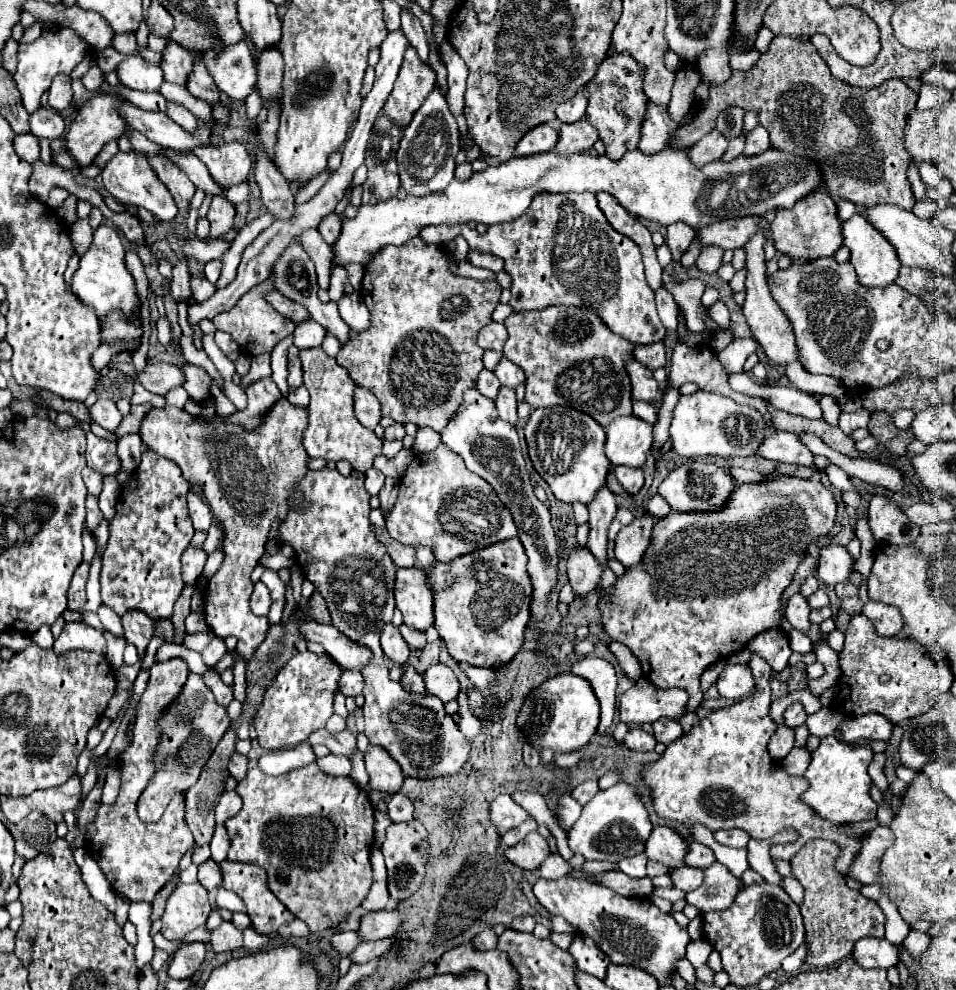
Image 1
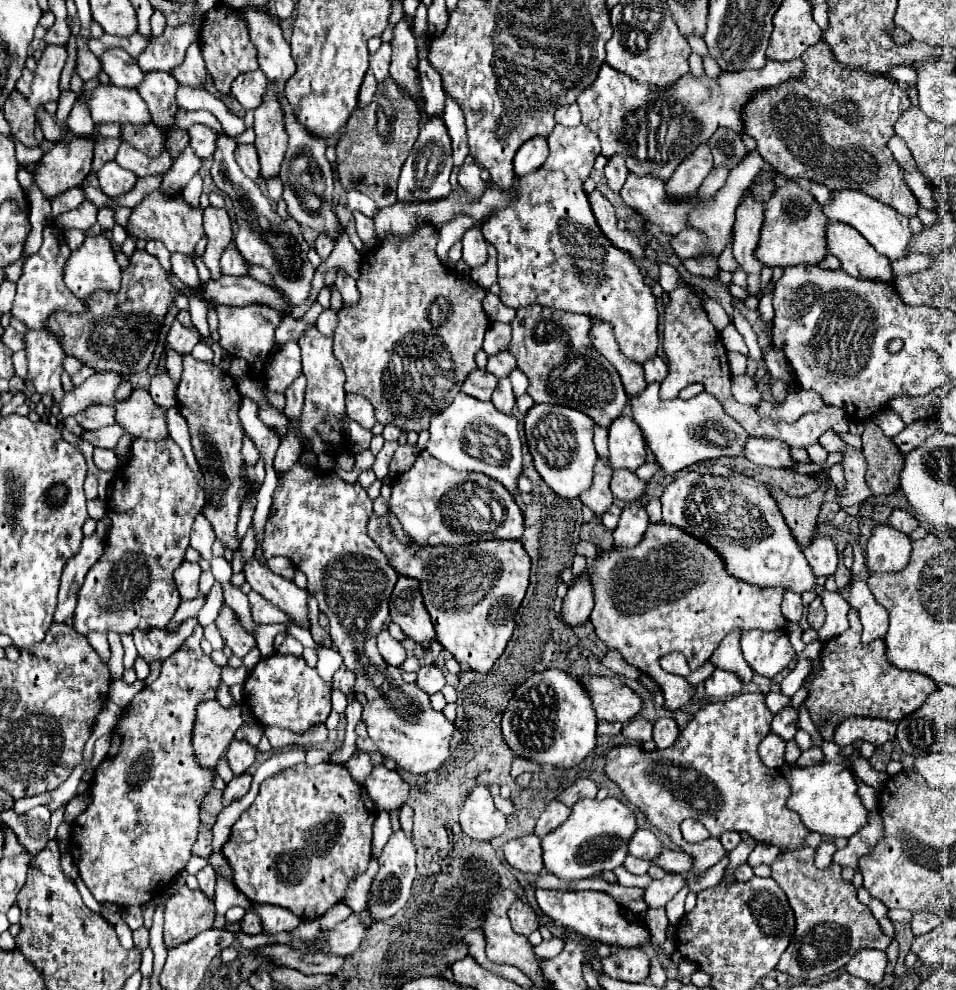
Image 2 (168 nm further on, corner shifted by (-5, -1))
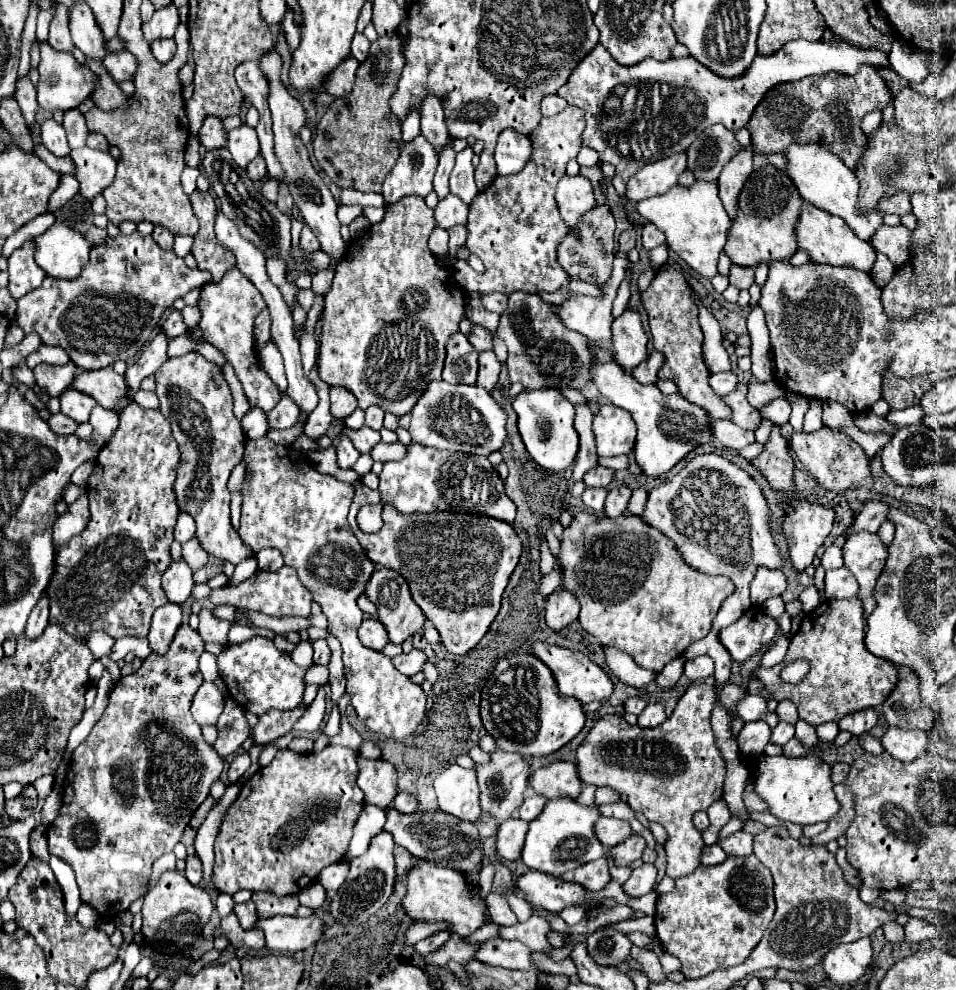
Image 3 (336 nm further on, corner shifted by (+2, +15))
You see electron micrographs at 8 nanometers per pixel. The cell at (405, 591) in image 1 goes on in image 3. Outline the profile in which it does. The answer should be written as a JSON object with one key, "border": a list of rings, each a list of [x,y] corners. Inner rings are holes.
{"border":[[[377,568],[373,572],[373,576],[369,578],[369,582],[367,582],[365,594],[377,606],[377,620],[385,626],[389,642],[403,644],[409,636],[413,636],[415,632],[419,632],[423,628],[425,614],[413,602],[411,594],[409,594],[409,588],[407,588],[407,582],[405,582],[405,578],[401,574],[389,570],[389,568]]]}

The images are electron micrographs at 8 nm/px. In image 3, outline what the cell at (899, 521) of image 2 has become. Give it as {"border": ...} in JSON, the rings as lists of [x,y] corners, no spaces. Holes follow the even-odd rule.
{"border":[[[869,500],[865,502],[863,510],[855,516],[853,524],[843,532],[843,536],[849,536],[849,534],[855,534],[855,532],[871,532],[875,534],[881,526],[883,520],[887,520],[885,516],[889,514],[889,506],[883,504],[883,502],[877,502],[877,500]]]}

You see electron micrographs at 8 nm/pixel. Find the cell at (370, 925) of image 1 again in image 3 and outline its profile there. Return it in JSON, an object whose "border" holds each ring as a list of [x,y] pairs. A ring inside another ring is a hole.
{"border":[[[273,916],[271,920],[257,920],[253,928],[263,930],[269,950],[297,954],[321,938],[321,926],[317,916]]]}

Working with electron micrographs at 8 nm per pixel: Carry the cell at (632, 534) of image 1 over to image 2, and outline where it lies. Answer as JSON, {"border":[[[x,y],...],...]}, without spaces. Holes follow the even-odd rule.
{"border":[[[634,502],[634,504],[624,506],[618,528],[614,530],[616,546],[618,548],[634,548],[642,540],[648,526],[650,526],[648,514],[640,504]]]}

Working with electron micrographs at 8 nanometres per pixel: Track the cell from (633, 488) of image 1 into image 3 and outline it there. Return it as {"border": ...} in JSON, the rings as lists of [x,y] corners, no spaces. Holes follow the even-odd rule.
{"border":[[[595,466],[583,476],[583,482],[587,488],[605,488],[611,480],[613,480],[613,470],[603,466]]]}

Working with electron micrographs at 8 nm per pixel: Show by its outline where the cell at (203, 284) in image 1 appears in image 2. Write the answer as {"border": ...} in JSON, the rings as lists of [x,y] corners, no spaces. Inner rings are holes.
{"border":[[[172,254],[172,270],[174,274],[184,282],[188,284],[190,288],[202,292],[202,282],[198,278],[198,272],[196,272],[196,266],[192,262],[190,256],[184,256],[184,254]]]}

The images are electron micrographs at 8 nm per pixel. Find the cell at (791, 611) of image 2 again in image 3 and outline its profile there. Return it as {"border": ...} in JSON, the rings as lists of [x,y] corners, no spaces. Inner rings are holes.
{"border":[[[759,568],[753,584],[749,586],[749,596],[751,604],[761,606],[767,598],[771,596],[781,596],[785,592],[785,576],[781,570],[769,570],[769,568]]]}

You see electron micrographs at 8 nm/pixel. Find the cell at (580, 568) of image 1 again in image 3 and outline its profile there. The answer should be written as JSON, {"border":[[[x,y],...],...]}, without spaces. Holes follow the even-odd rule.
{"border":[[[557,590],[547,598],[545,622],[551,630],[563,630],[579,616],[579,602],[575,594],[567,590]]]}

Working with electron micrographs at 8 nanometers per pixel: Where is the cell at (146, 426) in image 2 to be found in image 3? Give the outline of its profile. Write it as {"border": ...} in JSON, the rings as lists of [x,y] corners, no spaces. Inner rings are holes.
{"border":[[[111,366],[101,368],[101,370],[89,370],[89,372],[79,372],[71,384],[73,390],[79,390],[83,394],[89,394],[91,398],[97,400],[103,408],[111,410],[117,406],[117,402],[125,396],[127,384],[125,376],[113,372]]]}

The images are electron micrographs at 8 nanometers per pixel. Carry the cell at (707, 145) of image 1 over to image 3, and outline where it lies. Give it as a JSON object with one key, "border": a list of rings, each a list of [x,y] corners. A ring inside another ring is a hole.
{"border":[[[673,154],[669,158],[643,166],[637,174],[629,178],[625,198],[631,202],[639,202],[643,198],[665,194],[669,188],[677,186],[677,178],[685,170],[685,166],[685,154]]]}

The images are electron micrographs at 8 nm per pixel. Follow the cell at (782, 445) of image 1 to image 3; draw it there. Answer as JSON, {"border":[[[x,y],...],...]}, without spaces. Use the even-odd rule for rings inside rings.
{"border":[[[711,420],[711,428],[713,428],[713,438],[717,438],[723,446],[731,450],[741,450],[755,442],[753,432],[735,426],[731,420]]]}

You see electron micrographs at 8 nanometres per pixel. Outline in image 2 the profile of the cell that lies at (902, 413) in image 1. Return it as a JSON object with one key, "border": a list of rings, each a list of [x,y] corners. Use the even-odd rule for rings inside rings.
{"border":[[[882,408],[880,412],[876,412],[876,416],[872,416],[870,418],[874,424],[878,424],[880,428],[882,428],[882,432],[886,434],[886,436],[890,436],[890,438],[894,438],[894,436],[898,436],[902,430],[904,430],[904,422],[902,422],[902,418],[896,414],[896,412],[892,412],[890,408]]]}

